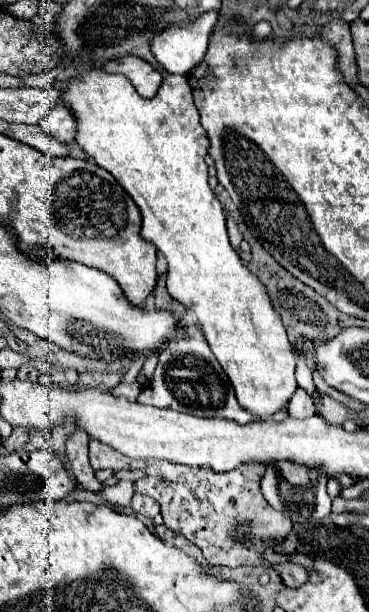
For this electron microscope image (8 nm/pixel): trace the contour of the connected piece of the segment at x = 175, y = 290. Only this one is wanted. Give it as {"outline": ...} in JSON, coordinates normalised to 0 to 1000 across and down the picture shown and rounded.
{"outline":[[[228,88],[201,95],[201,105],[211,121],[190,134],[184,150],[173,150],[173,170],[184,170],[211,193],[206,235],[266,271],[287,275],[379,340],[385,389],[412,395],[455,425],[461,484],[531,513],[580,582],[634,631],[650,663],[688,683],[737,683],[786,657],[808,634],[797,614],[802,578],[791,578],[775,536],[764,533],[759,516],[721,480],[721,471],[656,431],[650,418],[618,395],[607,340],[564,307],[564,271],[553,258],[564,252],[569,232],[558,212],[542,206],[537,180],[520,170],[509,127],[455,124],[439,134],[428,154],[407,163],[390,163],[347,127],[325,121],[282,121],[271,111],[249,108]]]}

